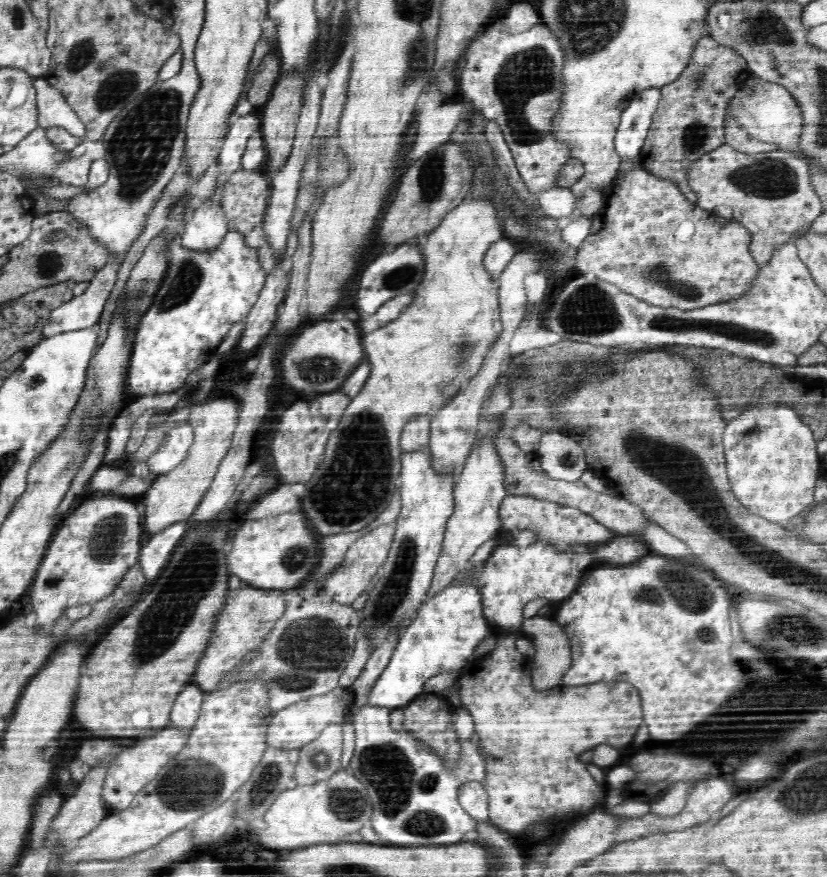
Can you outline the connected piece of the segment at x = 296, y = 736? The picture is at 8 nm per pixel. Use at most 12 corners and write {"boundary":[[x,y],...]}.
{"boundary":[[328,694],[275,711],[267,746],[301,748],[342,723],[350,694]]}

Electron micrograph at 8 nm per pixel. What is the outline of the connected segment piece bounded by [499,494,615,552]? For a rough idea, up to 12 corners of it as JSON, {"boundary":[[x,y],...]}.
{"boundary":[[534,496],[500,504],[501,527],[532,530],[561,552],[615,538],[579,508]]}

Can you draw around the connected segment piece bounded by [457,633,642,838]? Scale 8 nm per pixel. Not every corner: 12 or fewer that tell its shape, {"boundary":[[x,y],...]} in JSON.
{"boundary":[[517,633],[460,673],[489,819],[605,798],[578,762],[642,724],[628,682],[538,692]]}

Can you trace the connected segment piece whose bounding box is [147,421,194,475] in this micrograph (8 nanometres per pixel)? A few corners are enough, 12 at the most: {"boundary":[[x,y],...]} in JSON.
{"boundary":[[188,421],[166,432],[147,460],[152,473],[178,467],[193,446]]}

